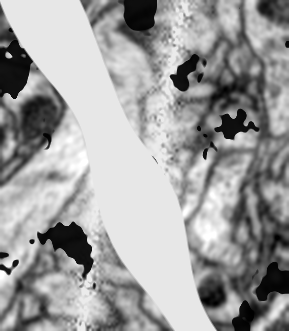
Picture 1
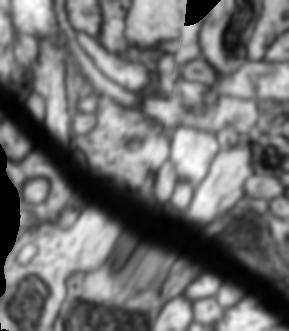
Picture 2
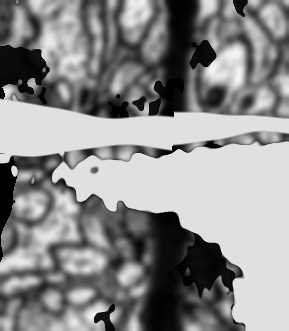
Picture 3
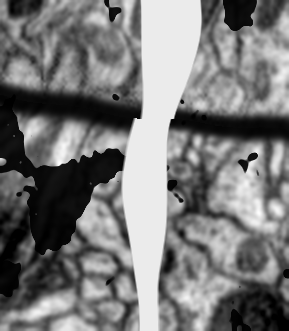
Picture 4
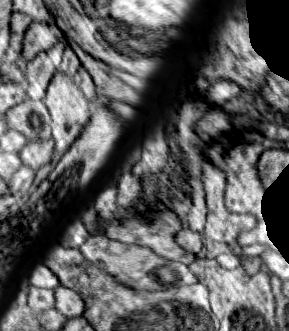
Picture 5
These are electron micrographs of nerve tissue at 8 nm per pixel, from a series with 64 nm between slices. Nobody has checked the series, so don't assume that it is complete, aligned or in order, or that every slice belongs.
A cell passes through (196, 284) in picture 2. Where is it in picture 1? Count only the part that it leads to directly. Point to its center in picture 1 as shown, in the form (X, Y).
(44, 329)

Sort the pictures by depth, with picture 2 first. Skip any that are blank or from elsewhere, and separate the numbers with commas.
2, 5, 3, 4, 1

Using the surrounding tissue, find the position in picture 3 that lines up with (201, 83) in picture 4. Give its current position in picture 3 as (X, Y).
(157, 60)

